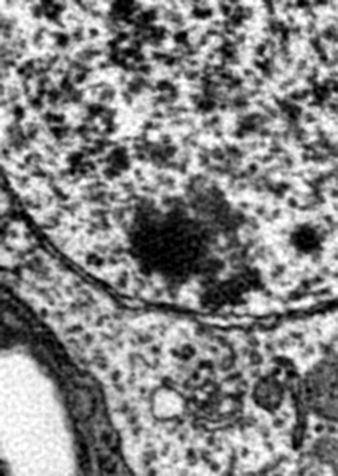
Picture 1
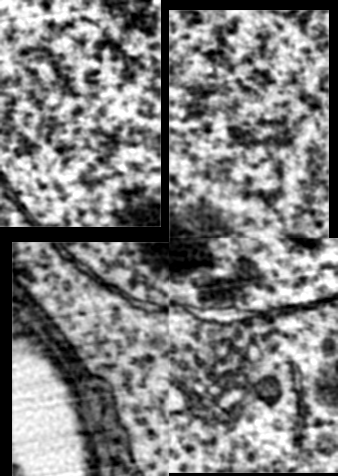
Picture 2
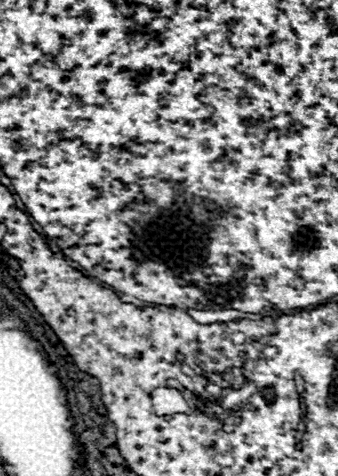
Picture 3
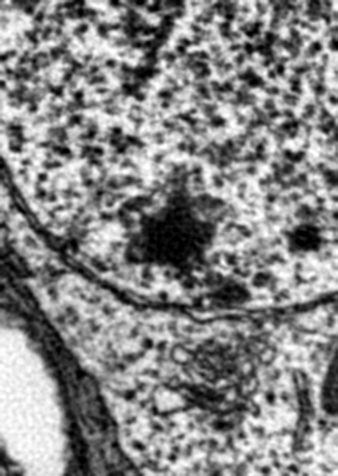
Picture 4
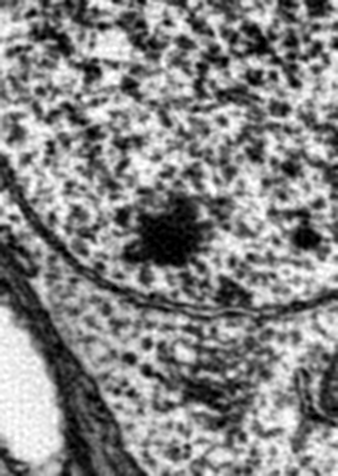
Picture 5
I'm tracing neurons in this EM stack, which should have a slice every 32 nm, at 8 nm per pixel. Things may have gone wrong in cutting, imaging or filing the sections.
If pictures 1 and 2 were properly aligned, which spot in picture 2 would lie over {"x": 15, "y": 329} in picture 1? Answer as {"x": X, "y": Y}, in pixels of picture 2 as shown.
{"x": 26, "y": 333}

